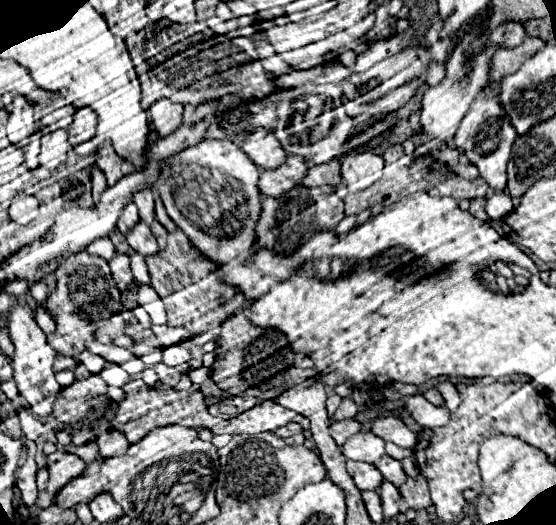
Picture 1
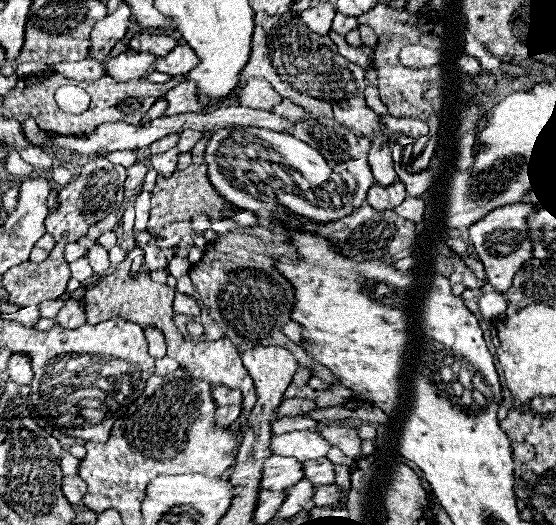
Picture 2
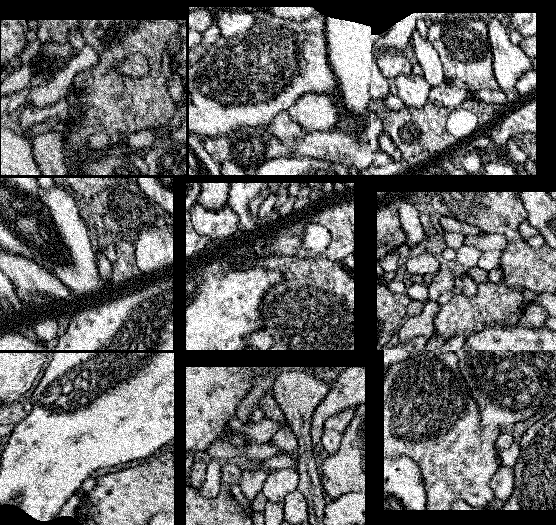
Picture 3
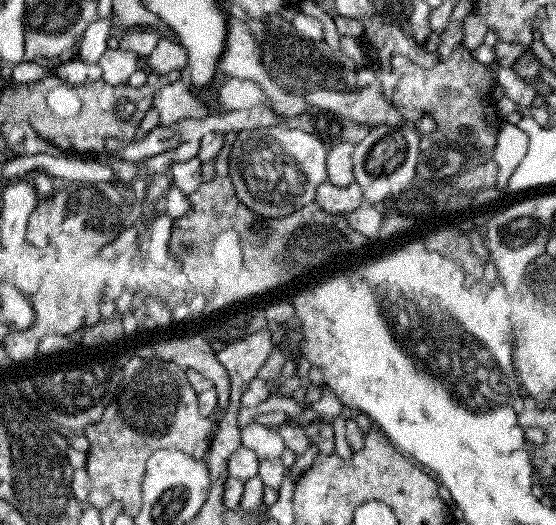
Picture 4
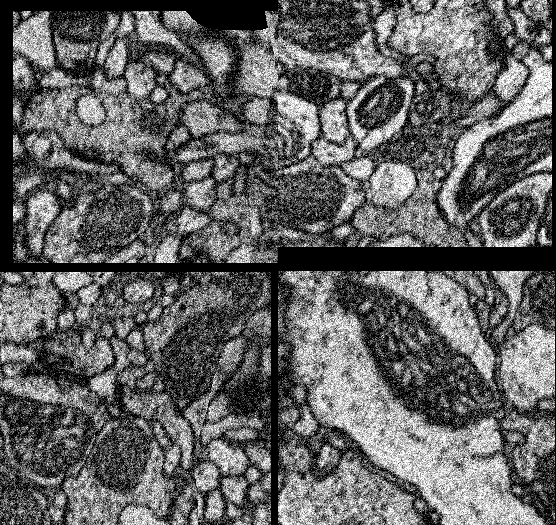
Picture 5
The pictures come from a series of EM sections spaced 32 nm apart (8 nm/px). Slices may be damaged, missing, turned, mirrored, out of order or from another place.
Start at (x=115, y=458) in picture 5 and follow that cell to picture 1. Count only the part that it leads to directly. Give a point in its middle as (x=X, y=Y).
(x=261, y=469)

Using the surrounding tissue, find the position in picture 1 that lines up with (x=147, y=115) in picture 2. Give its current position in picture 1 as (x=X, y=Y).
(x=94, y=194)

